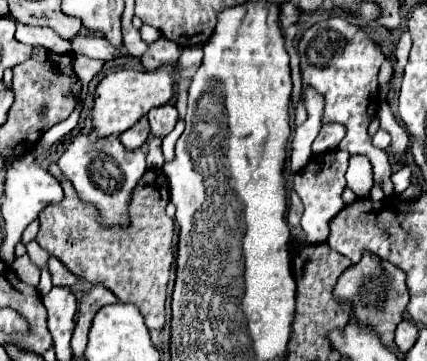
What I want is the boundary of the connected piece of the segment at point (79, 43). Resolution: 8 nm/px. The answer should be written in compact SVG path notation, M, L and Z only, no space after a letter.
M90 33L76 35L72 39L72 47L74 47L74 51L80 51L90 59L100 59L100 61L112 61L116 57L126 57L128 55L128 49L124 45L114 49L104 37L90 35Z

